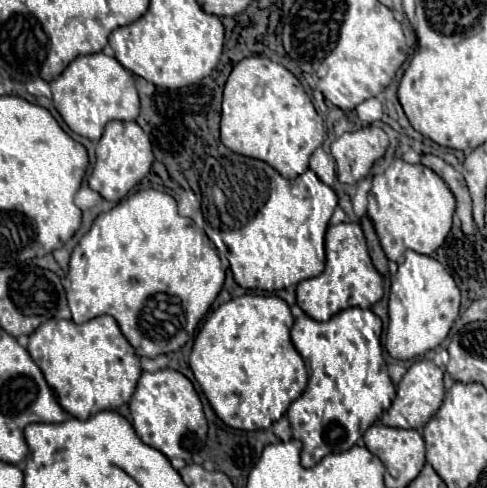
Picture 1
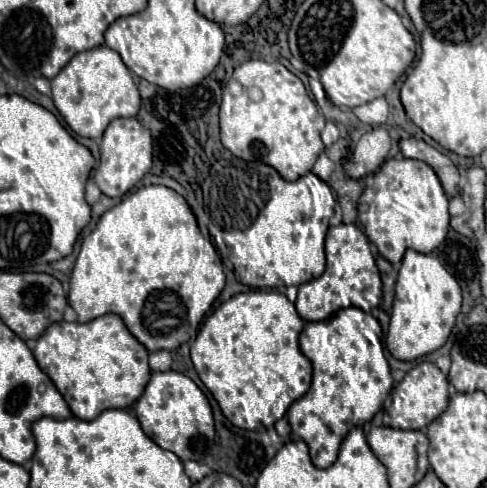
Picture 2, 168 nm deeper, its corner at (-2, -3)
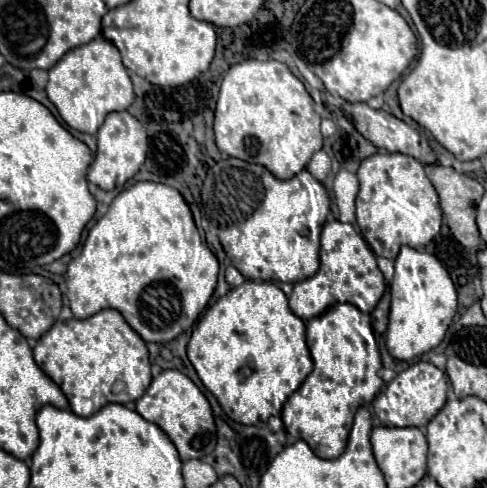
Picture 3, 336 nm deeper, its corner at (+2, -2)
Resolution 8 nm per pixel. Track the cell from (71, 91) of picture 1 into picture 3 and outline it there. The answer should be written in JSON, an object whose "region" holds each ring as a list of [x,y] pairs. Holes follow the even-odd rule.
{"region":[[[102,36],[64,54],[48,74],[46,94],[56,106],[60,118],[70,128],[86,134],[96,134],[110,112],[122,112],[134,102],[132,80],[120,60],[120,52]]]}

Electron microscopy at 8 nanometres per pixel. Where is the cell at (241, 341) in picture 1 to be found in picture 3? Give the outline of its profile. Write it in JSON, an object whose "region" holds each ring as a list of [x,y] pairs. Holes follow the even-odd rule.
{"region":[[[246,280],[208,308],[194,326],[188,342],[188,358],[226,416],[240,424],[264,424],[270,416],[278,416],[288,396],[296,392],[312,372],[312,358],[304,340],[304,320],[290,310],[288,298],[274,282]]]}

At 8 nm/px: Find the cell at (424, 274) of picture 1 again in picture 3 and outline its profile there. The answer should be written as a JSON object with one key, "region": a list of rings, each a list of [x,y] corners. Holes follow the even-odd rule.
{"region":[[[402,246],[396,258],[396,272],[390,282],[392,306],[386,330],[386,348],[398,360],[414,360],[416,356],[436,348],[454,314],[456,314],[456,288],[448,270],[428,252]]]}

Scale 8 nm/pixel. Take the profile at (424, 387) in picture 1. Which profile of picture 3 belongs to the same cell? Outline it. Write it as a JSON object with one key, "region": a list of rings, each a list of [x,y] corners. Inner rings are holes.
{"region":[[[416,362],[410,368],[406,368],[404,372],[400,372],[376,398],[374,398],[374,410],[380,418],[380,422],[384,426],[416,426],[422,428],[426,426],[444,406],[446,402],[446,392],[448,392],[448,384],[446,384],[446,376],[442,370],[438,370],[434,364],[430,362]]]}

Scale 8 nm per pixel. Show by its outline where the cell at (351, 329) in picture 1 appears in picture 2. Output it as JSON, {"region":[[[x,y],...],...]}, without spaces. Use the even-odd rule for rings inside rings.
{"region":[[[357,307],[340,309],[326,321],[306,323],[300,335],[300,349],[314,365],[314,377],[308,393],[290,405],[288,421],[292,433],[308,443],[312,463],[324,469],[336,461],[340,443],[350,429],[364,425],[380,411],[392,390],[393,379],[384,357],[379,321]]]}

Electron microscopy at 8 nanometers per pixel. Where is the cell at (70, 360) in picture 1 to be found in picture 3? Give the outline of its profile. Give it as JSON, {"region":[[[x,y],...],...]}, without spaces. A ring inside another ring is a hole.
{"region":[[[100,310],[86,320],[56,322],[34,348],[36,364],[60,386],[70,408],[78,416],[92,416],[104,404],[130,404],[138,400],[152,382],[148,348],[144,340],[124,322],[118,310]],[[116,382],[124,382],[122,392],[114,392]]]}

